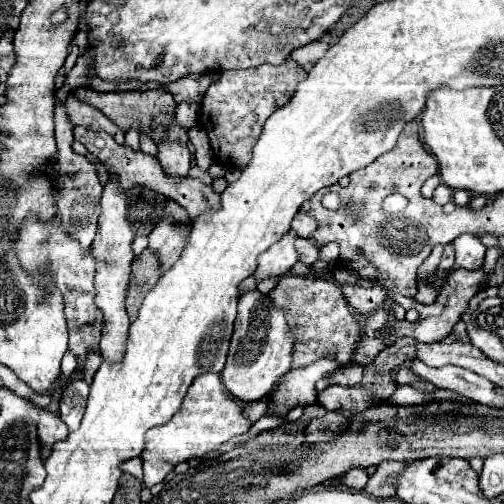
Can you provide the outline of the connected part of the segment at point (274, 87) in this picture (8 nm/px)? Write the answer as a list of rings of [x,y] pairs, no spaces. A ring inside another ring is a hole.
[[[286,59],[284,65],[258,65],[250,69],[230,69],[214,81],[202,99],[198,123],[208,133],[214,159],[218,163],[228,163],[226,167],[244,167],[252,159],[252,145],[256,143],[264,121],[288,101],[292,89],[298,81],[306,77],[306,71],[294,61]]]

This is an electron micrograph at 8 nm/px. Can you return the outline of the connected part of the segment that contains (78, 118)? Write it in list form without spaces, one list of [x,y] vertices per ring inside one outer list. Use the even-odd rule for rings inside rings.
[[[74,93],[68,95],[66,109],[68,109],[68,117],[70,117],[72,125],[82,125],[82,127],[88,127],[94,131],[106,131],[118,143],[124,143],[124,133],[112,121],[108,121],[108,117],[104,117],[104,113],[100,113],[96,107],[90,107],[88,103],[76,99]]]

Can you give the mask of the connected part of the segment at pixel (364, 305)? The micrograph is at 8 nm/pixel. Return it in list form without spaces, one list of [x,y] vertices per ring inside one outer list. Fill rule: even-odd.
[[[342,285],[342,293],[344,293],[346,301],[350,301],[350,305],[352,305],[358,313],[370,313],[370,311],[376,309],[376,301],[382,305],[382,301],[386,299],[386,293],[384,293],[382,287],[362,289],[362,287]]]

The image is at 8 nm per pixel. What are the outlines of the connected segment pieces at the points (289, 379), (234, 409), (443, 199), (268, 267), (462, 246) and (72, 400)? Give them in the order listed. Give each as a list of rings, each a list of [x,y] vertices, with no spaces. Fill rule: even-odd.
[[[316,361],[314,365],[288,371],[282,385],[272,391],[272,407],[268,409],[268,415],[282,417],[296,405],[306,407],[316,403],[314,383],[334,369],[336,365],[332,365],[332,361]]]
[[[204,373],[194,379],[190,385],[182,407],[178,413],[166,423],[146,433],[146,445],[142,453],[144,461],[144,485],[150,489],[156,483],[164,481],[164,477],[182,461],[192,457],[204,459],[212,449],[218,449],[222,443],[232,437],[240,437],[250,431],[252,421],[244,415],[246,403],[228,395],[220,375]]]
[[[440,183],[440,185],[436,187],[436,191],[434,191],[434,197],[432,197],[432,199],[434,199],[438,205],[444,205],[444,203],[448,203],[448,201],[452,199],[452,193],[454,193],[454,191],[452,191],[448,185]]]
[[[292,229],[280,239],[276,241],[270,249],[266,249],[264,253],[260,253],[260,261],[258,261],[258,269],[254,273],[254,277],[266,279],[266,277],[282,277],[286,275],[292,265],[300,259],[294,241],[298,239],[296,233],[292,233]]]
[[[460,235],[452,241],[452,245],[456,249],[456,267],[476,269],[484,263],[486,247],[476,235]]]
[[[72,379],[66,383],[62,389],[62,399],[60,399],[60,419],[68,425],[68,429],[78,429],[84,409],[86,409],[86,399],[88,399],[88,383],[84,379]]]

